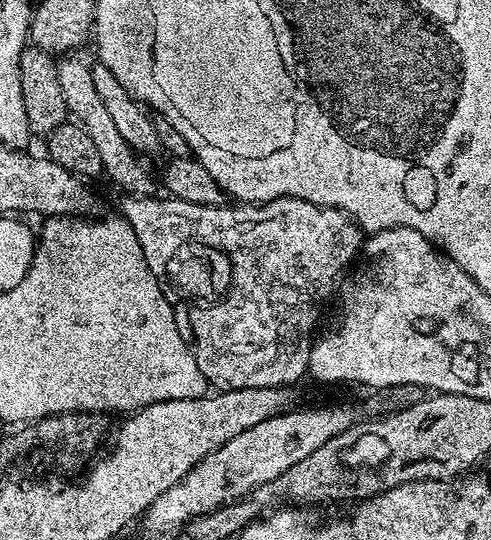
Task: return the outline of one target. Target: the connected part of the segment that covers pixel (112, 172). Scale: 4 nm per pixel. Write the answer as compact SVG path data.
M68 56L57 63L59 85L63 97L66 99L69 113L77 120L85 132L90 136L102 159L103 175L110 178L122 192L132 196L153 196L154 182L145 168L140 164L139 155L125 142L121 133L117 131L111 115L107 113L102 99L99 98L91 67L86 63L76 60L77 57Z

